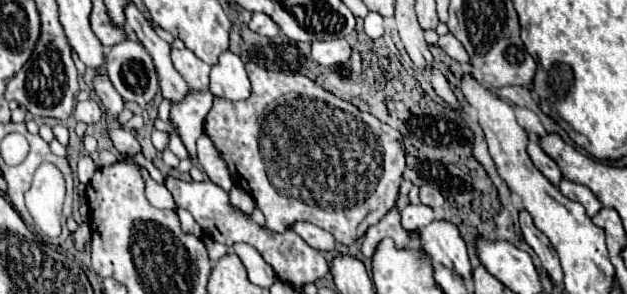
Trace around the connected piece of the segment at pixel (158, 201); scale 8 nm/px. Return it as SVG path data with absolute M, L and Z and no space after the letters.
M140 168L140 172L142 172L142 178L146 182L145 195L148 202L156 208L176 208L176 204L172 200L172 194L164 188L164 185L154 182L146 168Z

